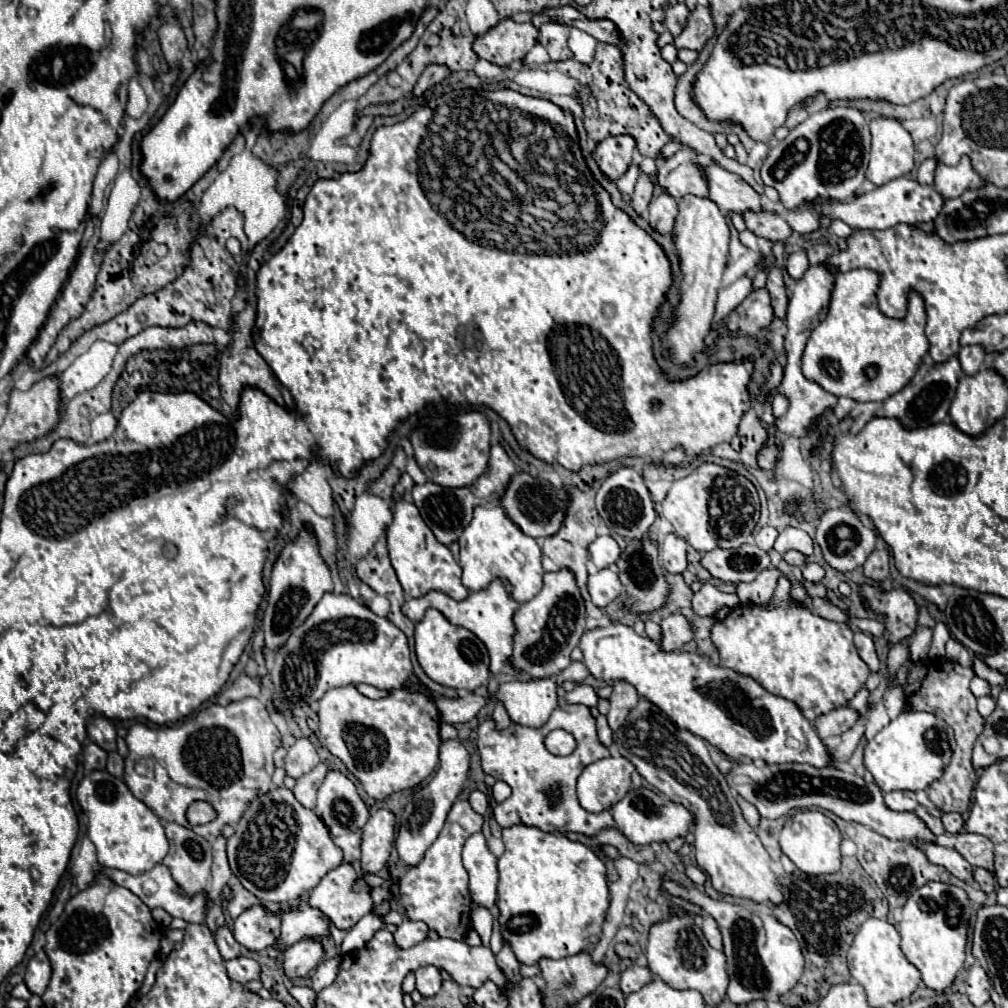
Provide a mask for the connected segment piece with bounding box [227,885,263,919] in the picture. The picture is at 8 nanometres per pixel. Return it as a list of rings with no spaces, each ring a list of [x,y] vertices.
[[[231,885],[231,891],[233,891],[233,897],[227,903],[227,911],[229,911],[231,919],[235,919],[237,915],[241,915],[243,911],[247,911],[253,905],[263,905],[255,895],[247,893],[241,885]]]

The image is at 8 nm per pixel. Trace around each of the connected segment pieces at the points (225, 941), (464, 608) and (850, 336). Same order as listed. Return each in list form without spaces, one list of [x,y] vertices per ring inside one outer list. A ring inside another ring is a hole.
[[[223,925],[215,931],[215,943],[217,943],[223,959],[235,959],[241,955],[241,945],[235,941],[235,937],[227,925]]]
[[[495,579],[491,583],[491,587],[483,589],[483,591],[477,591],[477,593],[469,593],[469,597],[465,601],[455,601],[451,599],[449,595],[441,593],[441,591],[429,591],[425,593],[423,597],[417,597],[417,599],[407,599],[401,607],[403,615],[409,617],[413,623],[421,621],[425,611],[433,607],[437,611],[441,611],[453,625],[459,625],[459,627],[465,627],[469,631],[473,631],[487,647],[489,651],[489,659],[491,659],[491,671],[493,673],[511,673],[511,675],[517,675],[517,671],[507,663],[509,657],[511,657],[511,647],[513,647],[513,613],[517,609],[517,603],[507,595],[507,591],[503,589],[503,585]]]
[[[853,269],[839,273],[831,291],[827,315],[811,331],[803,351],[803,375],[807,379],[817,381],[833,395],[849,397],[861,403],[885,401],[895,391],[903,389],[929,351],[929,341],[923,331],[923,299],[919,299],[919,295],[911,295],[907,317],[901,321],[891,319],[877,309],[877,285],[879,277],[875,271]],[[869,367],[875,371],[873,377],[867,375]]]

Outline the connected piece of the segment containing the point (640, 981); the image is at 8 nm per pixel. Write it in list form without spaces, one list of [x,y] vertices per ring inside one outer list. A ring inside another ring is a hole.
[[[631,965],[627,967],[623,973],[621,973],[621,981],[619,981],[619,987],[625,995],[629,993],[635,993],[639,991],[645,983],[649,983],[653,979],[653,973],[645,967],[639,967],[639,965]]]

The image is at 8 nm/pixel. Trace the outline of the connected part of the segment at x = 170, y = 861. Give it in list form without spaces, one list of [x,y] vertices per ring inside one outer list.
[[[165,823],[165,833],[171,849],[163,859],[163,865],[169,867],[173,879],[187,897],[203,893],[211,879],[211,845],[177,823]]]

